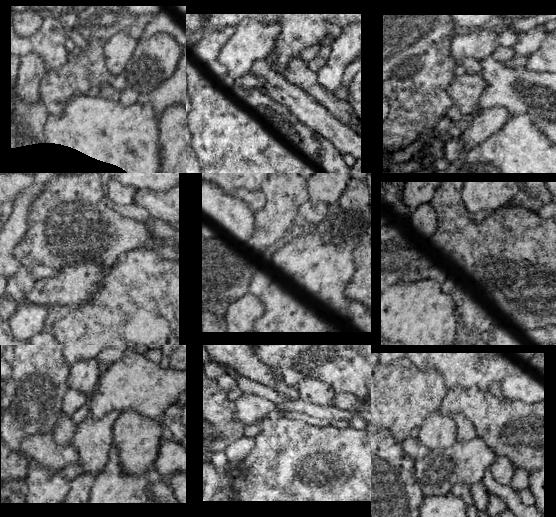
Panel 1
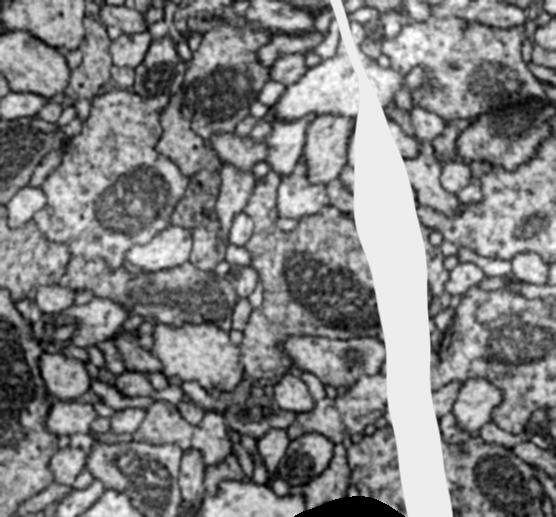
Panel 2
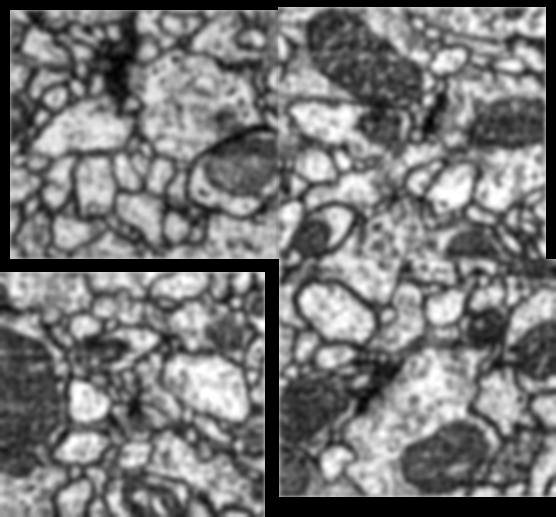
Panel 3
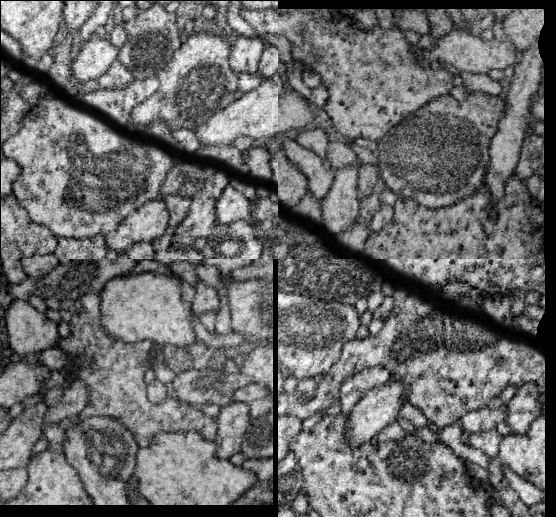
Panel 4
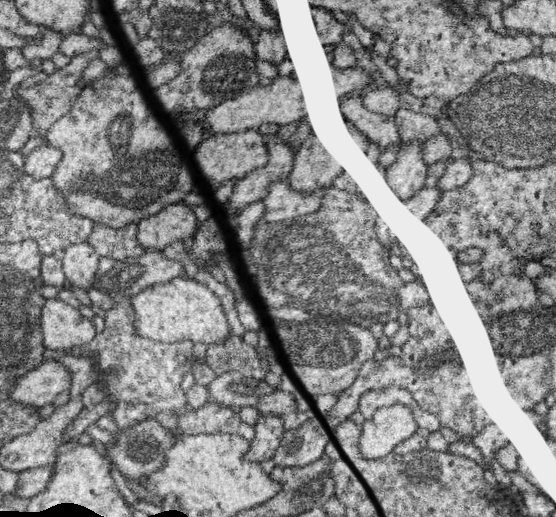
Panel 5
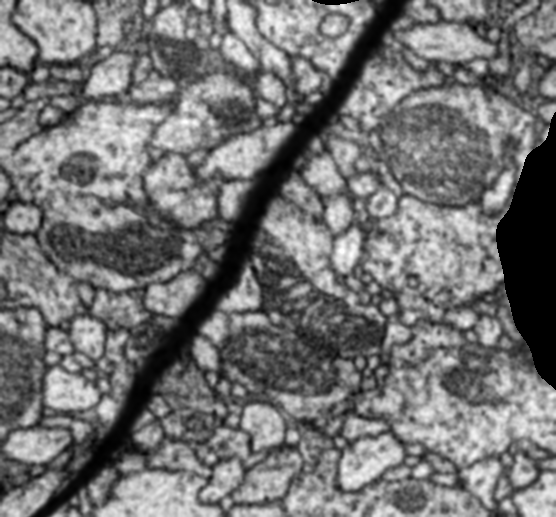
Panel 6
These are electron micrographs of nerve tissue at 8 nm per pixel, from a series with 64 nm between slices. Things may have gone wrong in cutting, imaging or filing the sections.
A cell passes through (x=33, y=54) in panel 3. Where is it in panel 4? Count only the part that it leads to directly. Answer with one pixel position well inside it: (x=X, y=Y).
(x=373, y=80)

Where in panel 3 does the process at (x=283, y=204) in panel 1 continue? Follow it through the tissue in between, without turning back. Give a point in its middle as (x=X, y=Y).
(x=408, y=301)

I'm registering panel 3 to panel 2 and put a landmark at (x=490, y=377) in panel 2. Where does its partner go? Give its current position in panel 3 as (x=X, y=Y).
(x=479, y=156)

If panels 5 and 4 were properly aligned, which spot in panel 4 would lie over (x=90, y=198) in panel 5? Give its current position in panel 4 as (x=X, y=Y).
(x=51, y=210)

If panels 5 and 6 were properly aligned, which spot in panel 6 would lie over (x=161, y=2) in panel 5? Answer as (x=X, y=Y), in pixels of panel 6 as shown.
(x=160, y=36)

